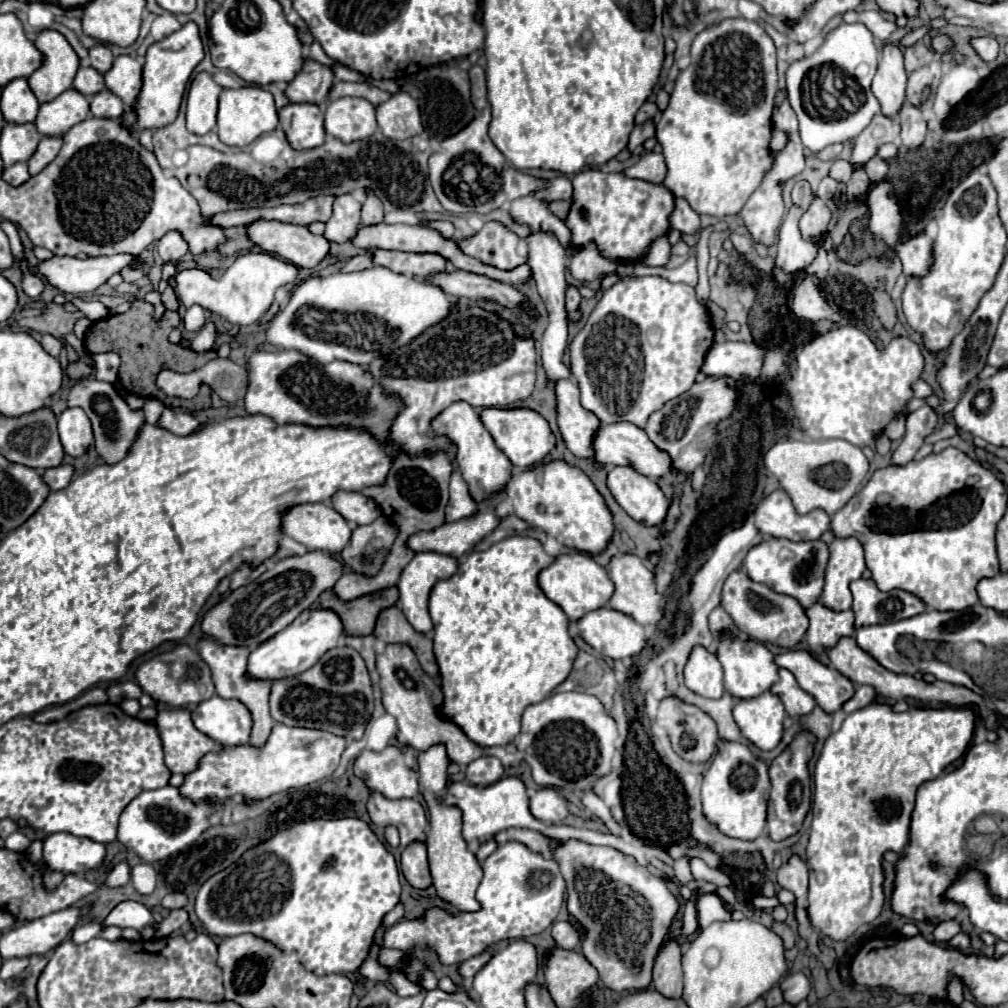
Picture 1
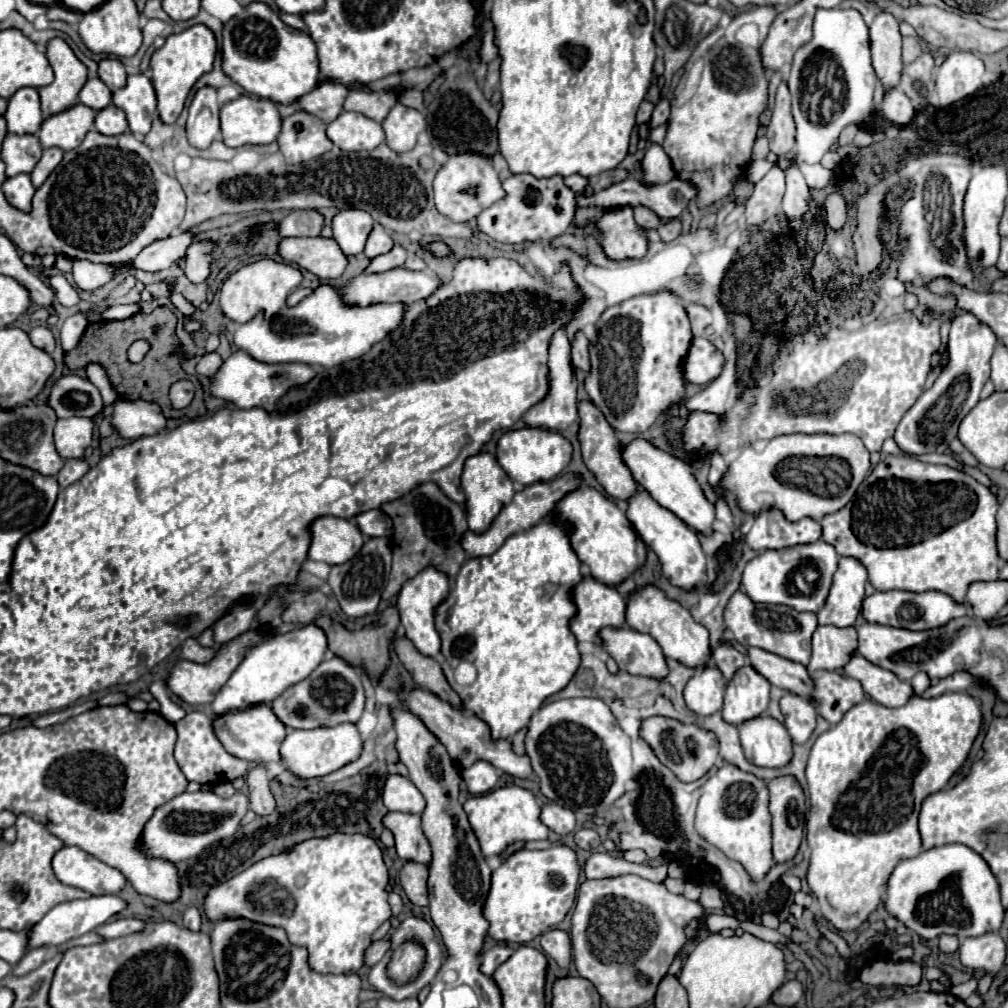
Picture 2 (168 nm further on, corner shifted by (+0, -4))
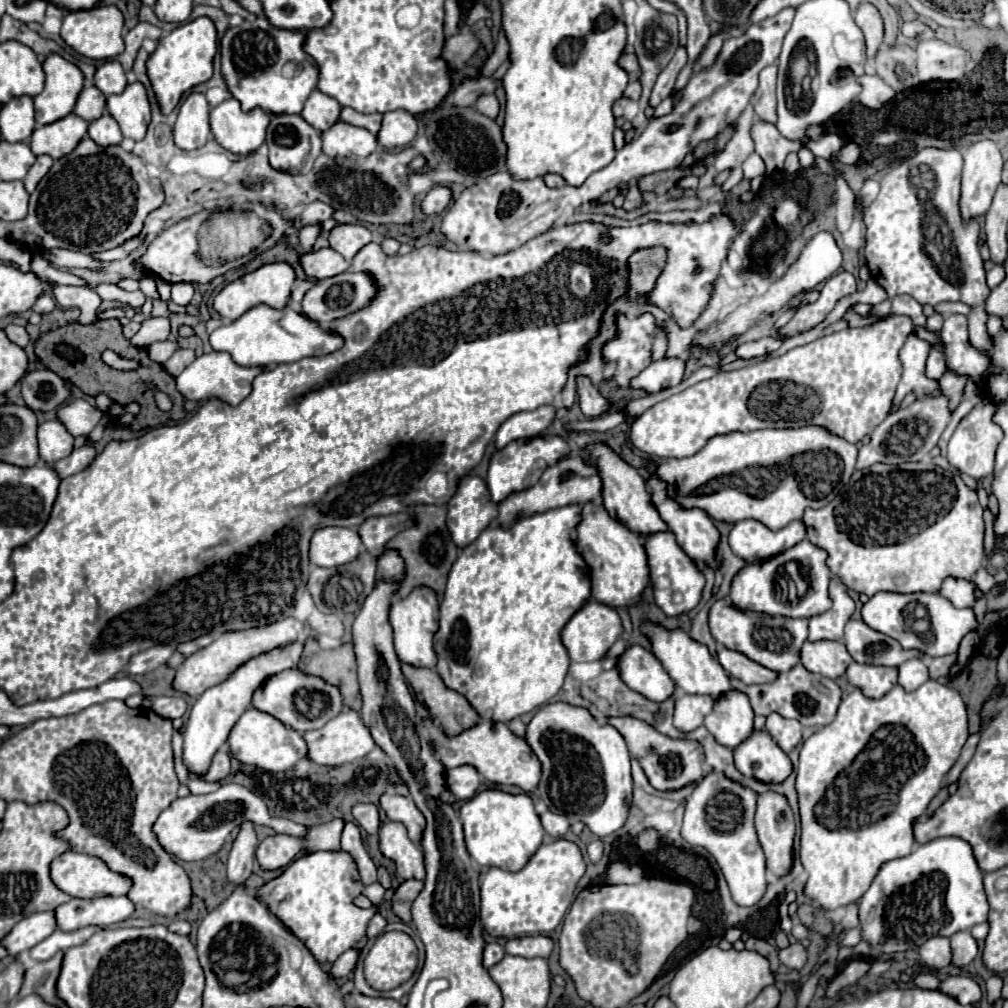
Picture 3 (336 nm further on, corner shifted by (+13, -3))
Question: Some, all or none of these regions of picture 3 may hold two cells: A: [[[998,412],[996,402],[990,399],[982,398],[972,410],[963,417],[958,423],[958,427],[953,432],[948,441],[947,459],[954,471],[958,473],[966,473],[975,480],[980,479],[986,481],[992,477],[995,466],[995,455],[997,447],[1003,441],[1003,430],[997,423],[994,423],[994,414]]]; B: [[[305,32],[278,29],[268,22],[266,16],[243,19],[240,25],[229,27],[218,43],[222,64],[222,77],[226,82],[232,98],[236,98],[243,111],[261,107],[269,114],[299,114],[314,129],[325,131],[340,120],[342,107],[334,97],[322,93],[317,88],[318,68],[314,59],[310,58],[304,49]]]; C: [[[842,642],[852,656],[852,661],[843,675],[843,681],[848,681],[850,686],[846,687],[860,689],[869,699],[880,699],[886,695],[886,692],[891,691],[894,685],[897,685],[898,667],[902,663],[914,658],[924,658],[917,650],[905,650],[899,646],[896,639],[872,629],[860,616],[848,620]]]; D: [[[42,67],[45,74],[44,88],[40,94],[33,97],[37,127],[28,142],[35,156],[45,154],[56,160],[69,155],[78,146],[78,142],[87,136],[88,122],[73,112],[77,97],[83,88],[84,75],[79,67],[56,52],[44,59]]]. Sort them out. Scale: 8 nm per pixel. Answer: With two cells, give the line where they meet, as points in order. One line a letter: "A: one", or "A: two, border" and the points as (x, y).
A: one
B: two, border (316, 88), (309, 93), (299, 113)
C: two, border (852, 660), (860, 663), (897, 668)
D: two, border (72, 112), (70, 111), (48, 124), (37, 126)

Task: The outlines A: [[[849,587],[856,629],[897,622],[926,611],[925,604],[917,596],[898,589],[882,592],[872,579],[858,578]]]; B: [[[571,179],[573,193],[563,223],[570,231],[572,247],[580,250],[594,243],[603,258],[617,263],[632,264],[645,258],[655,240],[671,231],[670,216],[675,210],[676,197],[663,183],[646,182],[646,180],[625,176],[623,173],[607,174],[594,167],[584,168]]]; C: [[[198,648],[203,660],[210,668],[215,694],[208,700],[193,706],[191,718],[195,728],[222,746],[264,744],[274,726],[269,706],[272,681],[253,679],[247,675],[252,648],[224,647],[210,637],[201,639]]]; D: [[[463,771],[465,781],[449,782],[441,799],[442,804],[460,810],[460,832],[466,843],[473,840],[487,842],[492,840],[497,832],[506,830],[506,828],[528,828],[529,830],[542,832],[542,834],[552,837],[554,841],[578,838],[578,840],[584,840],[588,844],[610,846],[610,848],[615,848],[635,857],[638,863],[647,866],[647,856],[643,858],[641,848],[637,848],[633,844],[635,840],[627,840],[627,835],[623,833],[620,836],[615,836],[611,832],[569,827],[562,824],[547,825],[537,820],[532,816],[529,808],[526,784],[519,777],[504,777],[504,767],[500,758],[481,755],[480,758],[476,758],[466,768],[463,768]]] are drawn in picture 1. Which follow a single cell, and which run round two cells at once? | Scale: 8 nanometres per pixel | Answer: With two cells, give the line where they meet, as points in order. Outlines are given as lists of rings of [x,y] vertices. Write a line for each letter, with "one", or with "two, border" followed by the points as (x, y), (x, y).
A: one
B: one
C: two, border (215, 693), (222, 697), (237, 699), (249, 712), (251, 719), (250, 742)
D: two, border (503, 777), (487, 784), (473, 784), (465, 780)

